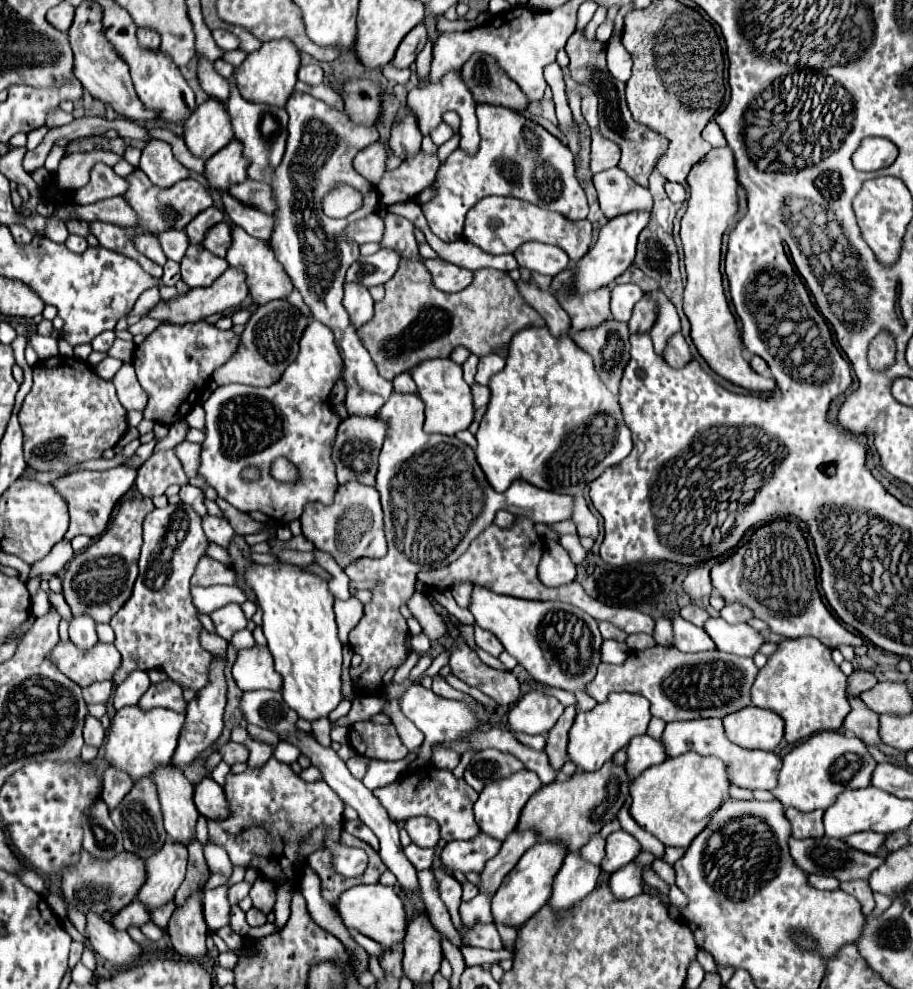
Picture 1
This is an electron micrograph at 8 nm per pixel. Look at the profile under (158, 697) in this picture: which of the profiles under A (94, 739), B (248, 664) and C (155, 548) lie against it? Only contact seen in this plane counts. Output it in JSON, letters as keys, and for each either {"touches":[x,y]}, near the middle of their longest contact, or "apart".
{"A":"apart","B":"apart","C":{"touches":[175,682]}}

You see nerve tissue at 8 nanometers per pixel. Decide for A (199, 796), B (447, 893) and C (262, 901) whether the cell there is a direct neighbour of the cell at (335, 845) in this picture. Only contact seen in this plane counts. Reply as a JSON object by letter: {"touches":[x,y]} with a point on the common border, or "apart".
{"A":{"touches":[228,807]},"B":"apart","C":{"touches":[272,889]}}

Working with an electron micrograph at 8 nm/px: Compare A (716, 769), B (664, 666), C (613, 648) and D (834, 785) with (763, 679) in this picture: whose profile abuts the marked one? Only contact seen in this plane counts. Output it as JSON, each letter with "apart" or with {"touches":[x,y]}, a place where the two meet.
{"A":"apart","B":{"touches":[751,686]},"C":"apart","D":{"touches":[816,733]}}

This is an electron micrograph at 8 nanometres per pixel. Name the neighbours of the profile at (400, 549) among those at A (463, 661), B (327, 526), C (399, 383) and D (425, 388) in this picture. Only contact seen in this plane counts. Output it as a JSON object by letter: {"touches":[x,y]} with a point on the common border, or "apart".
{"A":"apart","B":{"touches":[383,531]},"C":{"touches":[404,393]},"D":{"touches":[423,420]}}

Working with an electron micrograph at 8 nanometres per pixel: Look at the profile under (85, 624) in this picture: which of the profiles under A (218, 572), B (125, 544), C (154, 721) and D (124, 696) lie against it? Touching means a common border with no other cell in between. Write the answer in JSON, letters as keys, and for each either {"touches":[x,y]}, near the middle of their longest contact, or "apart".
{"A":"apart","B":{"touches":[88,616]},"C":"apart","D":"apart"}

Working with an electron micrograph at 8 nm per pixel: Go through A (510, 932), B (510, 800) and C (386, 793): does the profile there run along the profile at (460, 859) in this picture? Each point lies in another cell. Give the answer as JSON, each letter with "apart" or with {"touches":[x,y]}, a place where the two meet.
{"A":"apart","B":{"touches":[490,836]},"C":{"touches":[465,839]}}

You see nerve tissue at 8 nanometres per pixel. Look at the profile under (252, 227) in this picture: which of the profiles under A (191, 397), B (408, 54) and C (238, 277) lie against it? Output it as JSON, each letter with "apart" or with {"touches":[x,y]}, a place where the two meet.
{"A":"apart","B":"apart","C":"apart"}

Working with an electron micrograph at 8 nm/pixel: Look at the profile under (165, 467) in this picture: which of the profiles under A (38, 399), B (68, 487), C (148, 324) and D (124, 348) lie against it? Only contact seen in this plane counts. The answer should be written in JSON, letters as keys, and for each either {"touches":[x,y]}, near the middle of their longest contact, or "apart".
{"A":"apart","B":{"touches":[135,478]},"C":"apart","D":"apart"}

